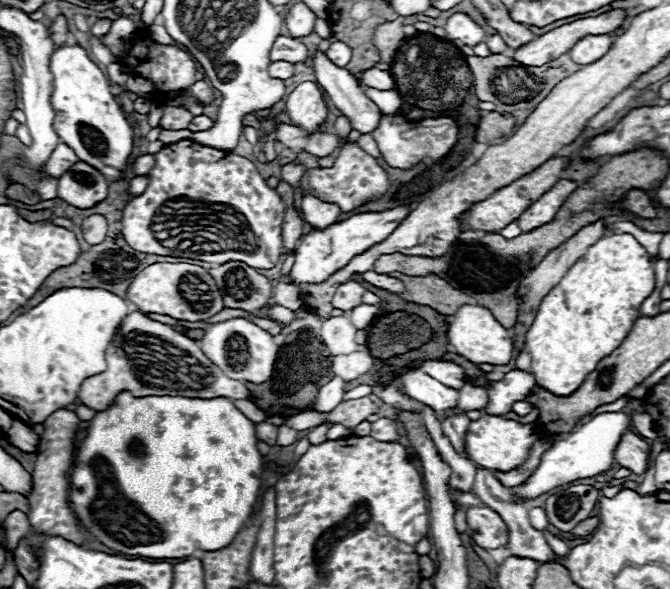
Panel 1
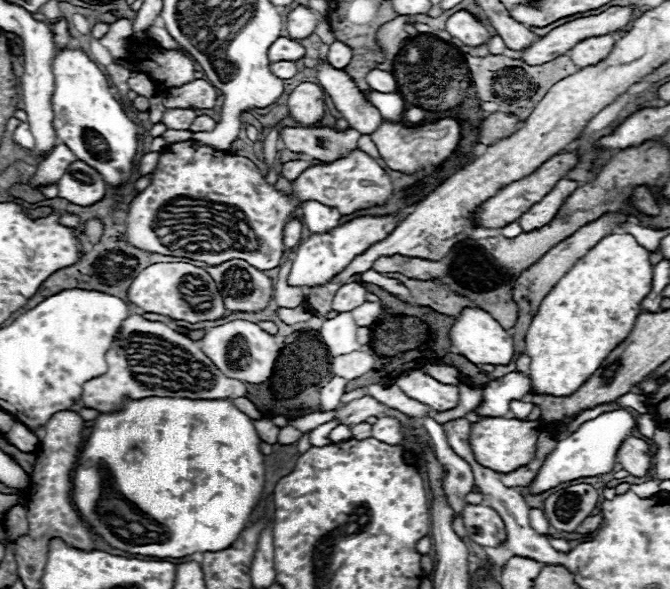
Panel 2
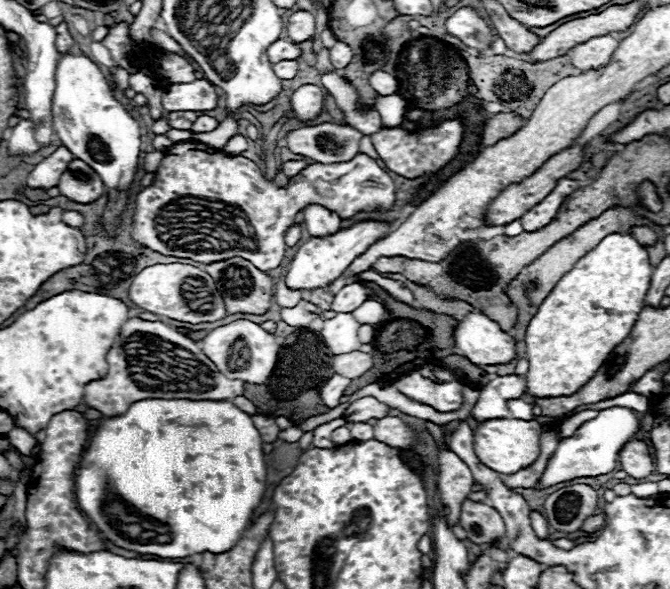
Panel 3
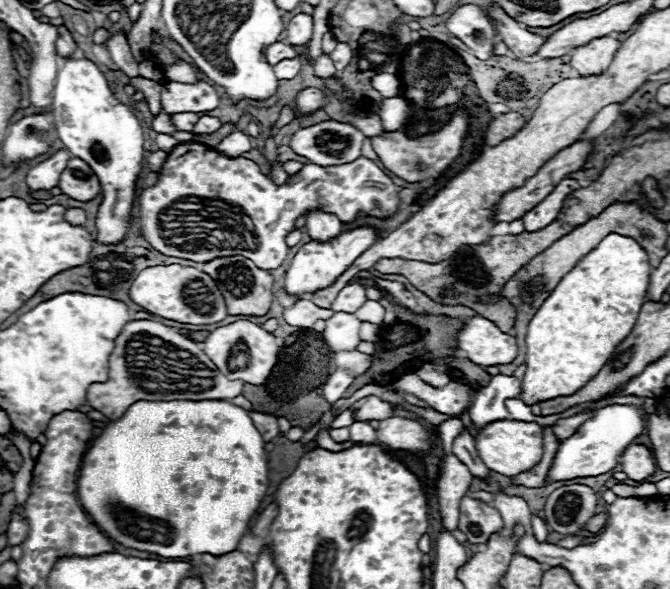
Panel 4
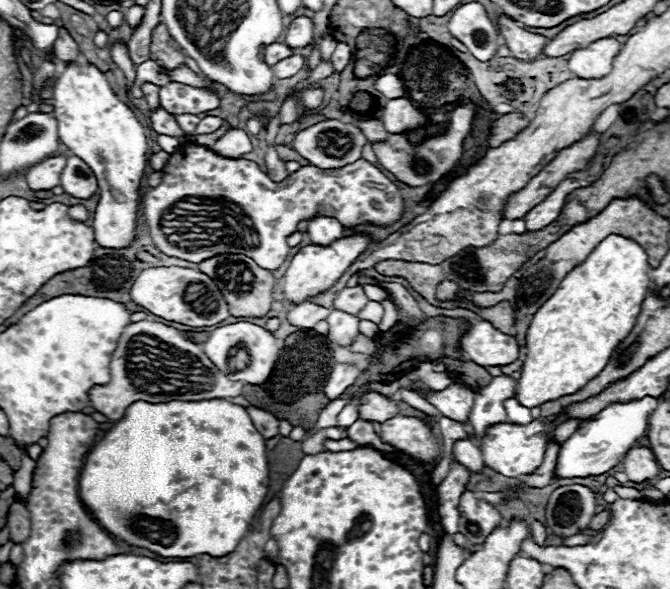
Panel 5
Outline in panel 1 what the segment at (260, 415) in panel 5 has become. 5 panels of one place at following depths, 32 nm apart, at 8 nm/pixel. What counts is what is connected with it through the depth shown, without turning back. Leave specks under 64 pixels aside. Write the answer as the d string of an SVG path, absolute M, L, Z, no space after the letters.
M258 422L256 424L256 432L258 432L258 438L270 446L276 444L276 434L278 434L278 426L270 424L270 422Z

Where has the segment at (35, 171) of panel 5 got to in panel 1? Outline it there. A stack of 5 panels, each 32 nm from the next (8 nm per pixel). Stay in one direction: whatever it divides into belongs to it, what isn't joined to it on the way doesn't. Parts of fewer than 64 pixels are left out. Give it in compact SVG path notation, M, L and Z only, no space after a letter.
M58 144L50 156L50 160L46 162L46 174L60 178L62 172L66 172L70 168L70 164L76 164L78 156L74 154L72 148L68 148L66 144Z

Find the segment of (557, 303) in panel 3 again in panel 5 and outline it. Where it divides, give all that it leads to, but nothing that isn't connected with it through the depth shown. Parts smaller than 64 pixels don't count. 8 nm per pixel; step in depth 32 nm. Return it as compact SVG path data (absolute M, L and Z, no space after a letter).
M612 234L560 282L560 288L534 314L526 334L528 354L514 392L522 406L534 408L574 394L602 372L614 348L636 324L650 286L648 270L644 248L630 238Z

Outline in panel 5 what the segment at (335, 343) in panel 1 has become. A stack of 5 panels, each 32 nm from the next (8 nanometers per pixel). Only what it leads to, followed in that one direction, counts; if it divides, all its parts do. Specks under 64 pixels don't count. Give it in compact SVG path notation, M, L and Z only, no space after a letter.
M330 308L330 316L326 318L326 322L330 324L330 332L332 332L332 338L340 344L350 344L350 340L356 336L358 332L358 318L348 314L348 312L342 312L342 310L336 310L336 308Z

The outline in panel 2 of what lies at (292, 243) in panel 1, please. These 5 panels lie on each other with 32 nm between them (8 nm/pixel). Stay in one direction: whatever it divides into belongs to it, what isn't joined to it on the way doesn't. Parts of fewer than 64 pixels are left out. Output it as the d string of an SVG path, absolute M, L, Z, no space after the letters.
M292 218L292 220L288 222L288 226L284 228L284 244L286 244L286 248L298 246L300 236L302 236L302 222L296 220L296 218Z

